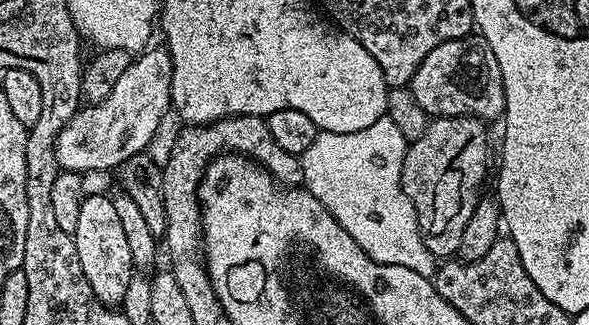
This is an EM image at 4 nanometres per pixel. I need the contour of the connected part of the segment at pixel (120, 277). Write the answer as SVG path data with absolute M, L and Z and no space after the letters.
M84 195L81 202L81 215L77 217L77 230L73 235L81 270L85 270L85 278L89 286L93 286L93 294L97 294L97 298L105 305L122 305L125 290L129 290L133 265L129 245L110 195Z

